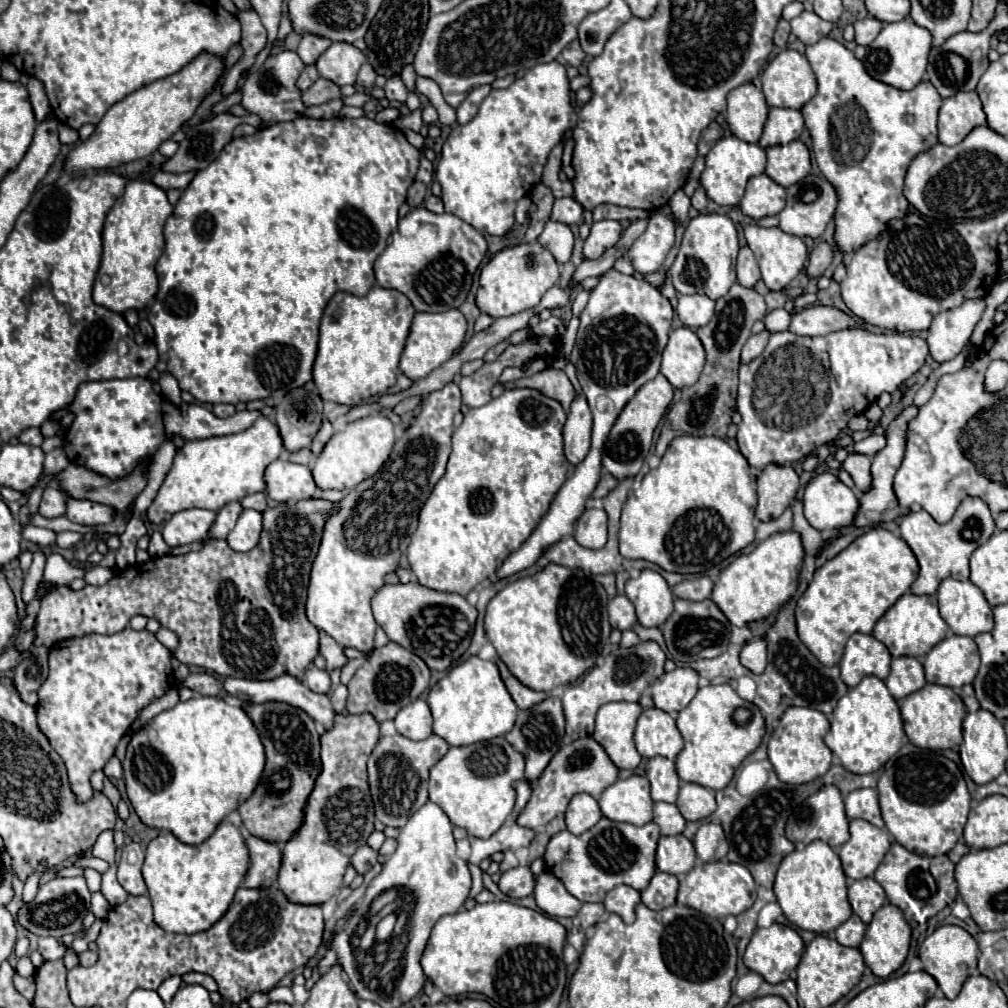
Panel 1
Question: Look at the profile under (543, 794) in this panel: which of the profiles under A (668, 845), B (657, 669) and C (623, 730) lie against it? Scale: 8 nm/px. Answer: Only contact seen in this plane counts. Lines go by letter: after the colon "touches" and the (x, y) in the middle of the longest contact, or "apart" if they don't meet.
A: apart
B: touches (583, 737)
C: touches (605, 751)

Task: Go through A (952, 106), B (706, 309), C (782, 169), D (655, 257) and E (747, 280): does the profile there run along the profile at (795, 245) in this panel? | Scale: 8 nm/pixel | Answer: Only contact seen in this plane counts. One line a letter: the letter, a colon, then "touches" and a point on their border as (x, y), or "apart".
A: apart
B: apart
C: apart
D: apart
E: touches (756, 261)

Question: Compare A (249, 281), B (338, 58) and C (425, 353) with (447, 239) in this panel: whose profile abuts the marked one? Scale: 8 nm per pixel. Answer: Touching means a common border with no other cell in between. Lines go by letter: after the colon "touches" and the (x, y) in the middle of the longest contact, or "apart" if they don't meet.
A: touches (382, 251)
B: apart
C: touches (437, 312)

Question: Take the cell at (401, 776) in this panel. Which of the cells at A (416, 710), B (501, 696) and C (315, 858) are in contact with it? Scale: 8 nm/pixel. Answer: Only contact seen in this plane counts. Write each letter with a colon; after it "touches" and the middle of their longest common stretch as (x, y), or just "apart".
A: touches (415, 739)
B: touches (442, 738)
C: touches (367, 780)

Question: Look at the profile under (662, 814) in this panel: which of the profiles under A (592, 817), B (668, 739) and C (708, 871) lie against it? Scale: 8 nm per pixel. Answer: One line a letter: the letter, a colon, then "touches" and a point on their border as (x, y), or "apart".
A: apart
B: apart
C: apart

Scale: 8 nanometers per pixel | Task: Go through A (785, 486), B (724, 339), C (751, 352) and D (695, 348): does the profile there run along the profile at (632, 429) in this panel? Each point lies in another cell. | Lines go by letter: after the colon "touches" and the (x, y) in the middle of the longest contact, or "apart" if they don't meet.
A: apart
B: touches (668, 408)
C: apart
D: touches (668, 381)

